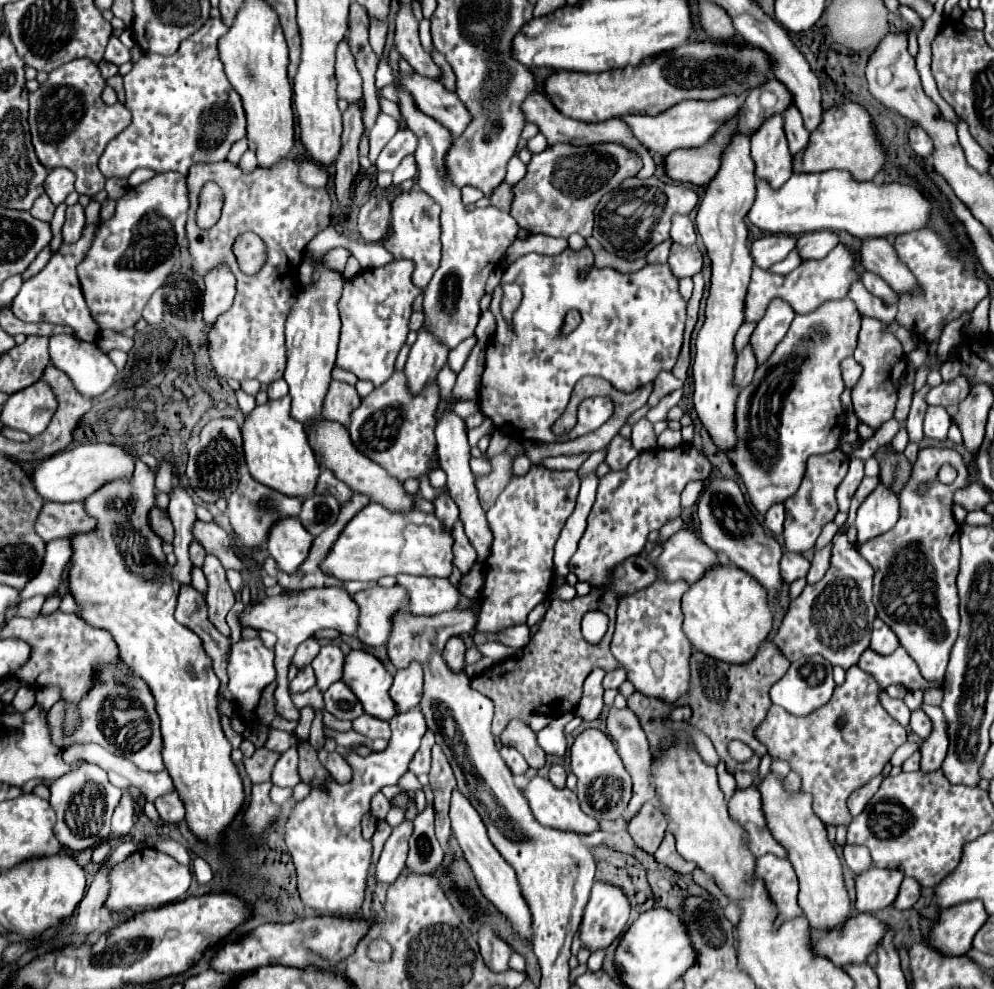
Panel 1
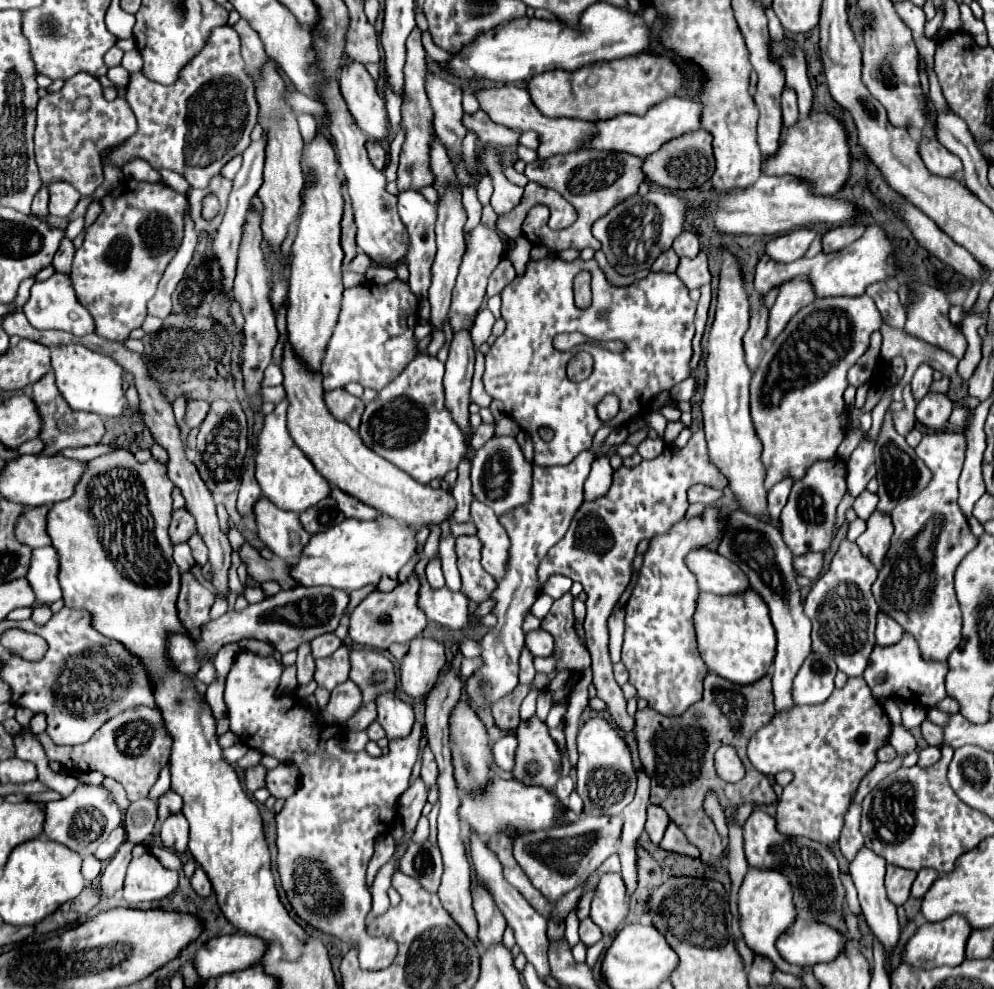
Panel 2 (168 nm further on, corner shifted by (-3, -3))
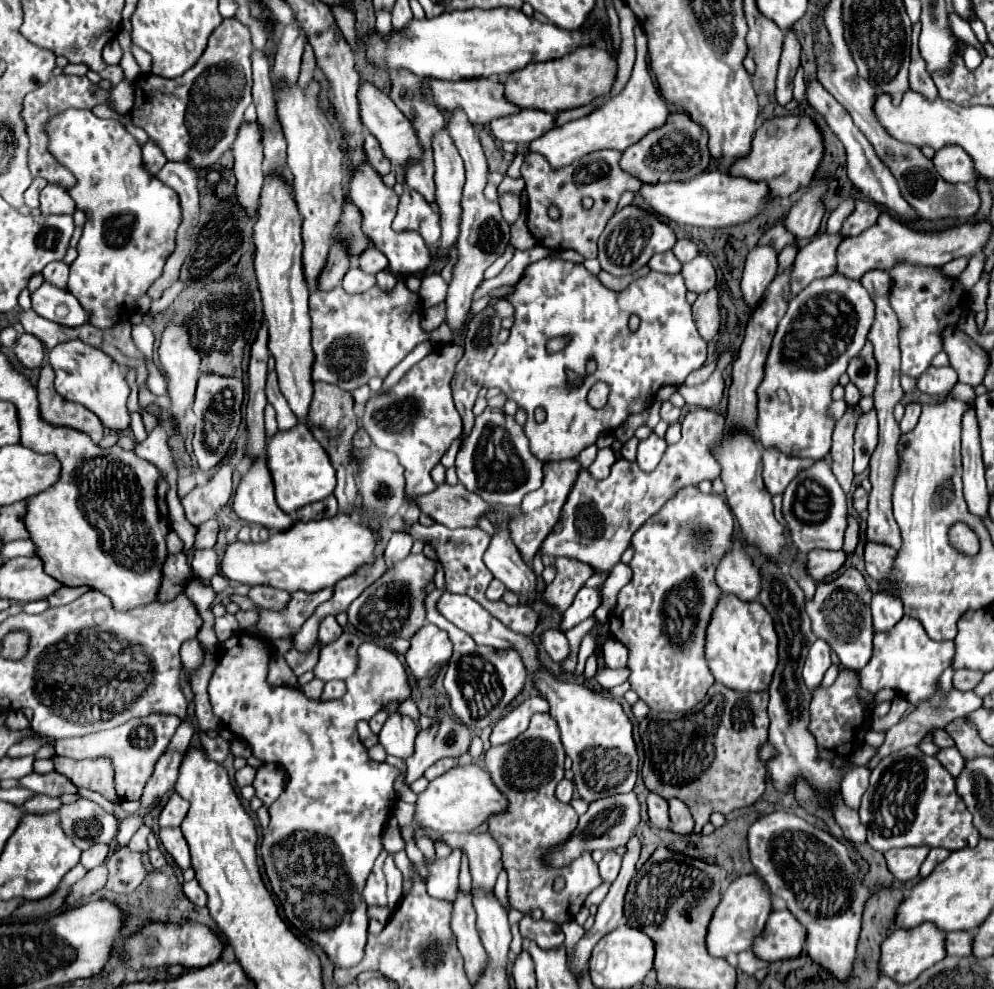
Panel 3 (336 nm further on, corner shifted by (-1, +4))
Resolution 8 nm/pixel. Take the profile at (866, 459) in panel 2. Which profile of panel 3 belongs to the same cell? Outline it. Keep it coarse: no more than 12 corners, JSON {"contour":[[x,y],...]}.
{"contour":[[876,411],[862,413],[854,433],[854,475],[868,469],[878,443]]}

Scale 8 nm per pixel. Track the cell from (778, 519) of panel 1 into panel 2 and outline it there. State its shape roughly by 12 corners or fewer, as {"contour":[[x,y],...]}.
{"contour":[[784,478],[768,492],[768,514],[780,518],[788,500],[792,478]]}

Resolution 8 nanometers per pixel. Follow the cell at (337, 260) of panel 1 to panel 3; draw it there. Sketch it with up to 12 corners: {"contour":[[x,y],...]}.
{"contour":[[368,247],[358,257],[358,267],[366,273],[378,273],[388,267],[388,259]]}

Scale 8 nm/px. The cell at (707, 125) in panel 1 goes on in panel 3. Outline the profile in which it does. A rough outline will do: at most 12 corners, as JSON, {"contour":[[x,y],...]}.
{"contour":[[636,25],[622,93],[530,143],[554,169],[624,151],[670,117]]}

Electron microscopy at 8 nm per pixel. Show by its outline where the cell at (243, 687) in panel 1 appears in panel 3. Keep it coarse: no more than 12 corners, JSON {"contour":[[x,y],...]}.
{"contour":[[374,641],[340,701],[220,645],[214,715],[280,763],[262,861],[286,919],[362,961],[362,889],[396,805],[356,723],[408,699]]}

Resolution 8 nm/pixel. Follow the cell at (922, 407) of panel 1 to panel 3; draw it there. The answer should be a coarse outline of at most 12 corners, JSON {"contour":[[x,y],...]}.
{"contour":[[898,265],[902,373],[922,375],[966,293],[938,267]]}

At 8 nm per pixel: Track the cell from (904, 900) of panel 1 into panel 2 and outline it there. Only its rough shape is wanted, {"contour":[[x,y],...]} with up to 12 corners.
{"contour":[[932,868],[920,870],[914,884],[912,896],[922,898],[938,878]]}

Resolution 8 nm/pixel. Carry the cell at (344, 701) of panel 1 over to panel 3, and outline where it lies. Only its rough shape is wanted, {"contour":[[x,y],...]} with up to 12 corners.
{"contour":[[328,681],[322,701],[342,699],[346,693],[344,681]]}

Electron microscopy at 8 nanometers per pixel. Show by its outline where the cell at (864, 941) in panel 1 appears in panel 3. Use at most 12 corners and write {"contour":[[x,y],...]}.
{"contour":[[772,911],[754,953],[764,961],[794,959],[806,929],[790,911]]}

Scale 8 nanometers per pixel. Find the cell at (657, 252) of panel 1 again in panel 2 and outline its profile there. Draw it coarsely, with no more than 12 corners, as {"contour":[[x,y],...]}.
{"contour":[[670,248],[652,264],[654,272],[674,272],[676,252]]}

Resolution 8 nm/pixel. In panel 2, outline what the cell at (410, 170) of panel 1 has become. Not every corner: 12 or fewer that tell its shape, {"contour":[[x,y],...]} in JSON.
{"contour":[[416,26],[406,40],[398,190],[434,184],[428,62]]}

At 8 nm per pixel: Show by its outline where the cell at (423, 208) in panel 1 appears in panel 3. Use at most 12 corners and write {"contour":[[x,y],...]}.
{"contour":[[404,191],[394,229],[414,229],[430,247],[440,215],[418,191]]}

